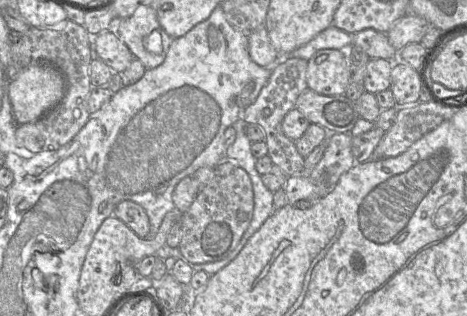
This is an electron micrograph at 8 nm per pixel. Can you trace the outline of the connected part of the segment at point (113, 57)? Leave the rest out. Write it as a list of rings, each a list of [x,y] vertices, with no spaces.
[[[114,27],[92,37],[94,56],[107,64],[113,72],[125,71],[134,60],[134,55],[119,38]]]

